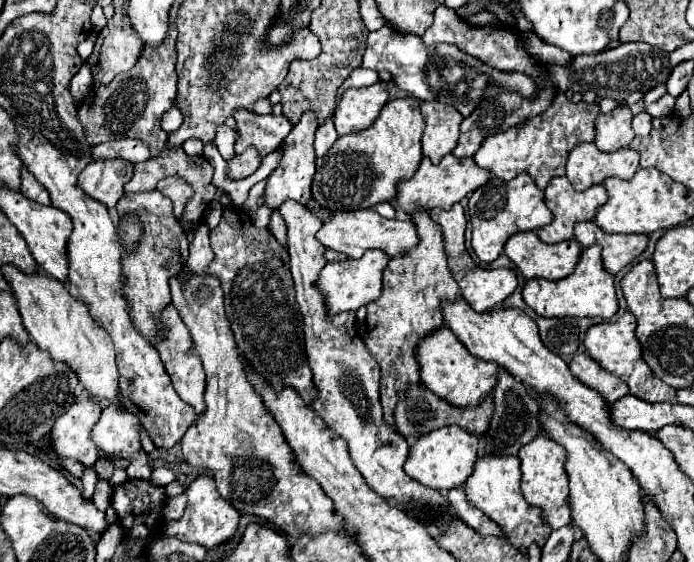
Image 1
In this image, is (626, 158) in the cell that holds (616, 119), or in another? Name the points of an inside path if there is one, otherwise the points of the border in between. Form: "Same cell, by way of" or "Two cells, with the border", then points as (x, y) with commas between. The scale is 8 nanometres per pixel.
Two cells, with the border (595, 143), (595, 146), (597, 146), (597, 148), (601, 152), (608, 153), (616, 152), (621, 148), (629, 147)

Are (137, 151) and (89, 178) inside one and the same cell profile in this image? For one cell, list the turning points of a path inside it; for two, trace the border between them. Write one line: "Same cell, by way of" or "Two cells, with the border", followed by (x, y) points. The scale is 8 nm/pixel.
Two cells, with the border (92, 161), (97, 161), (100, 159), (119, 159), (126, 160), (127, 162), (131, 162), (131, 164), (134, 165)

